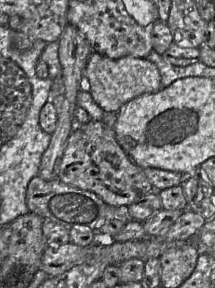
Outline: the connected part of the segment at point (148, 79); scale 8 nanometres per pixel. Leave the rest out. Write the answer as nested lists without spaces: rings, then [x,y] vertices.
[[[95,52],[89,57],[84,69],[82,91],[89,92],[106,113],[117,113],[131,100],[143,94],[155,93],[161,88],[158,68],[146,58],[123,57],[114,60]]]

